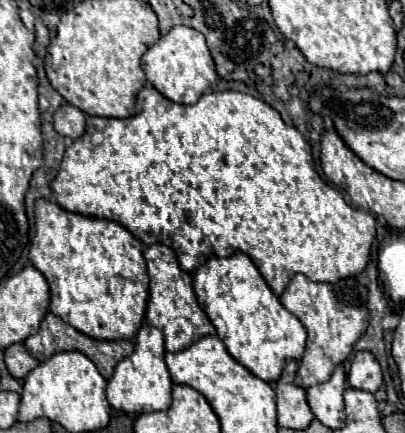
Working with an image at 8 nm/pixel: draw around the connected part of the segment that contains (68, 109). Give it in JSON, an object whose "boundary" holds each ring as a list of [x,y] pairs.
{"boundary":[[[61,105],[53,115],[53,127],[59,135],[77,139],[85,131],[85,113],[73,105]]]}

